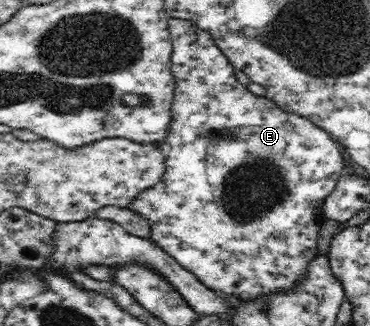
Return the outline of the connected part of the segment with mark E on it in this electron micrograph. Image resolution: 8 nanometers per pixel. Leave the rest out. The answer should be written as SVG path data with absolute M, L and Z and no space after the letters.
M170 18L168 29L172 38L170 59L176 86L174 87L170 127L166 138L165 172L155 186L142 190L128 208L147 217L149 225L151 225L150 239L209 289L229 298L243 299L243 301L292 290L304 280L308 274L309 264L319 255L317 232L319 232L321 219L317 215L317 210L322 208L325 198L335 190L337 181L343 172L343 156L337 149L335 140L327 131L297 113L283 111L273 99L268 99L265 95L254 95L247 86L241 85L235 77L233 65L216 46L211 33L201 30L194 22L181 18Z

